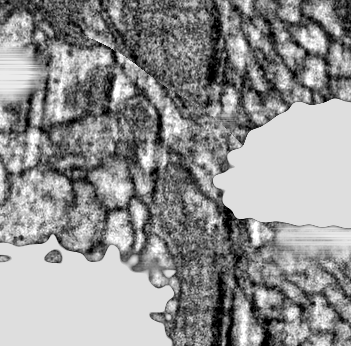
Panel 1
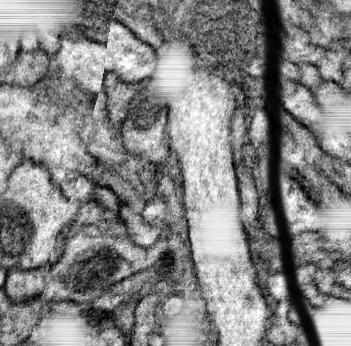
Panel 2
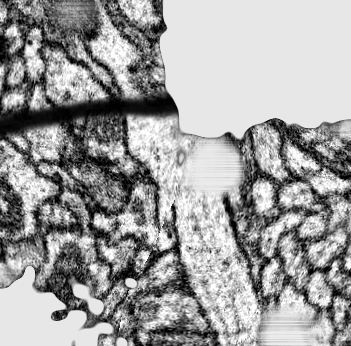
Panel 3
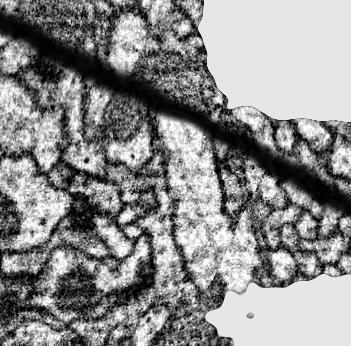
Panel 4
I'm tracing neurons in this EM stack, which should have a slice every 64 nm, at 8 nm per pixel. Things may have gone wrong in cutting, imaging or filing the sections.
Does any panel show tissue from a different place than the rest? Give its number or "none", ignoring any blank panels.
none

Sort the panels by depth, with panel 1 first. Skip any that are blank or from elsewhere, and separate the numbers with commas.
1, 4, 2, 3

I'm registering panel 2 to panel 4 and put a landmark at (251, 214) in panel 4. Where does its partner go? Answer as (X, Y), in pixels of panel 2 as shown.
(249, 246)

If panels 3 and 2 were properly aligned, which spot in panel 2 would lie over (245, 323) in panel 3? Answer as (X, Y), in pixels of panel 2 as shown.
(247, 327)

